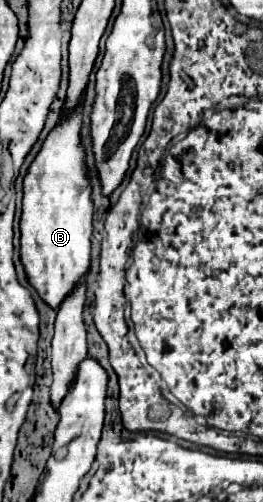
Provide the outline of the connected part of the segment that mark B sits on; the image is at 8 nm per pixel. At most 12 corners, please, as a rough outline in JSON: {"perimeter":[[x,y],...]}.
{"perimeter":[[81,104],[23,180],[19,258],[57,310],[89,270]]}

